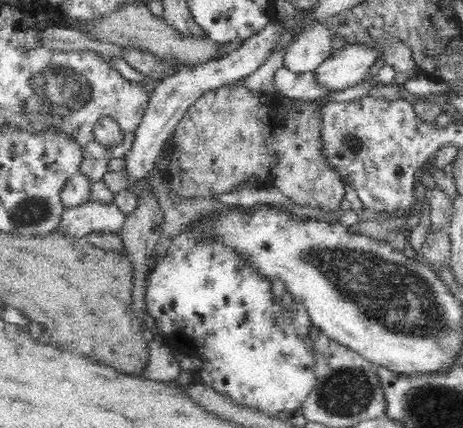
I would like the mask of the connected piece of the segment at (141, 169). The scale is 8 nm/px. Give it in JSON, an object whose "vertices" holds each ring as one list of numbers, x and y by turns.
{"vertices":[[277,18,260,33,244,40,240,47,231,51,227,56,218,57,200,65,182,67,172,77,166,77,156,84,154,93,149,100,149,107,146,109,143,121,135,135,134,147,126,155,126,167,123,171,127,176,130,175,130,183,136,182,133,180,146,178,155,169,160,151,167,148,166,140,176,132,185,112,200,99,200,96,208,91,214,91,217,87,252,75,268,59,272,49,276,47,276,41,282,37,282,31,284,31,282,25,283,20]]}

